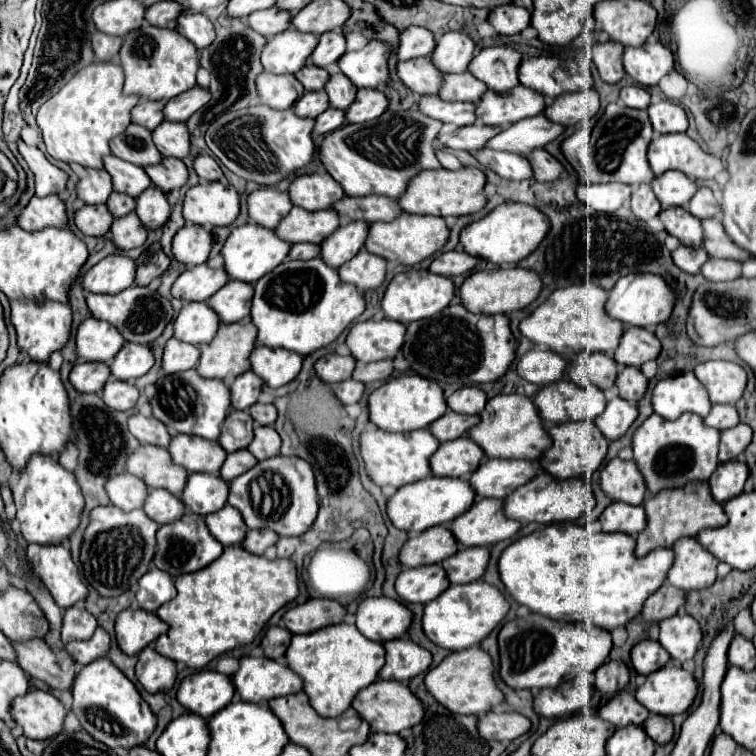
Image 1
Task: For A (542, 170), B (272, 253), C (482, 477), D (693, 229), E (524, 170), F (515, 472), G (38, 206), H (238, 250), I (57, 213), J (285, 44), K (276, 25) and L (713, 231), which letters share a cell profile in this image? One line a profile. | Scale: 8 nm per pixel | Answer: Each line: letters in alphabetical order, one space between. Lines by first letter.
A
B H
C F
D
E
G I
J
K
L

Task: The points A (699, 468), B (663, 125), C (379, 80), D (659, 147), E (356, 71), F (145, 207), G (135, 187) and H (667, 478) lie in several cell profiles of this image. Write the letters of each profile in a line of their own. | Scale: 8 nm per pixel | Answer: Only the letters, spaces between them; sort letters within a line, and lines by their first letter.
A H
B
C E
D
F
G

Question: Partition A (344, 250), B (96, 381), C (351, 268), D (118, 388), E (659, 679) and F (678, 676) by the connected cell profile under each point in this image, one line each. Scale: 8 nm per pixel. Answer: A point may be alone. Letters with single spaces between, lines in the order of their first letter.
A
B
C
D
E F

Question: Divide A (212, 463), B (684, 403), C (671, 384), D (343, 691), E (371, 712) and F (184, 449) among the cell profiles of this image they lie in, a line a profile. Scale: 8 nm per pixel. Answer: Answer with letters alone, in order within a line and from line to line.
A F
B C
D
E

